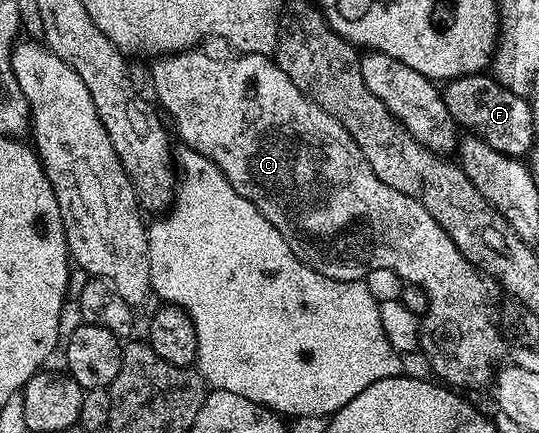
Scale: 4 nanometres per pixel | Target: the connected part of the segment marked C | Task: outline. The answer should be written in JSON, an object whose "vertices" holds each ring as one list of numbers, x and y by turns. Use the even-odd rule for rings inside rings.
{"vertices":[[199,51,168,53,152,60,155,62,151,65,151,85,155,88,156,97,154,100,164,114,167,112,171,116,170,124,173,129,173,124,175,124,175,129,179,132,180,139,183,140,182,144,186,148,205,155,213,163,217,163,217,167,225,175,225,179,229,179,231,192,249,199,249,203,253,203,253,207,257,207,257,211,261,215,265,215,265,219,269,219,269,223,273,223,277,227,277,231,281,231,281,235,285,239,285,243,289,243,293,255,297,255,299,261,304,261,306,265,311,266,321,275,338,281,357,281,360,280,361,275,366,275,377,267,385,267,398,275,404,283,419,285,428,299,427,312,421,317,419,349,431,360,431,369,436,373,434,376,442,384,454,387,459,391,479,389,482,385,490,386,497,372,497,366,504,360,502,357,505,337,501,329,495,326,495,300,498,299,500,293,496,282,463,258,461,251,453,243,453,239,449,239,446,231,435,224,433,215,429,215,429,211,425,211,425,207,421,207,421,203,417,199,413,199,409,195,381,183,381,179,377,179,373,167,369,167,365,155,361,155,361,147,357,147,357,143,353,143,353,135,349,135,349,131,345,131,345,127,337,119,333,119,333,115,329,115,320,105,314,105,308,99,307,94,295,86,293,79,289,79,289,75,285,75,285,71,281,71,281,67,274,59,261,53,231,55,235,57,210,57,207,53,195,52]]}

